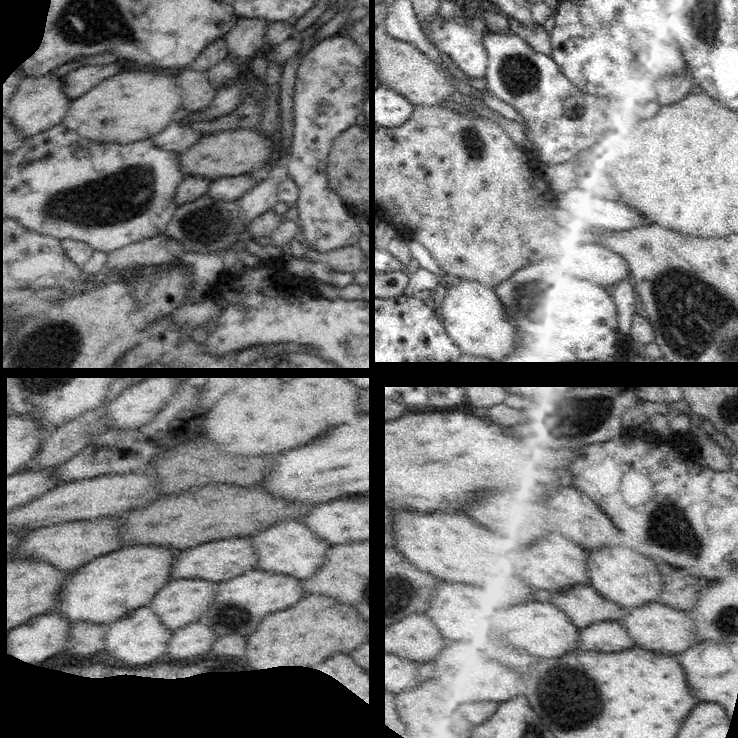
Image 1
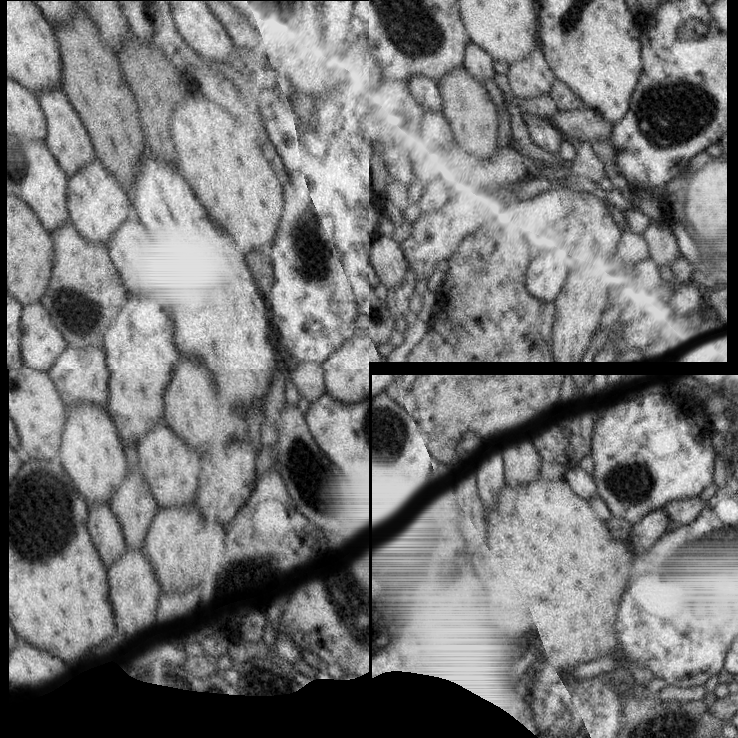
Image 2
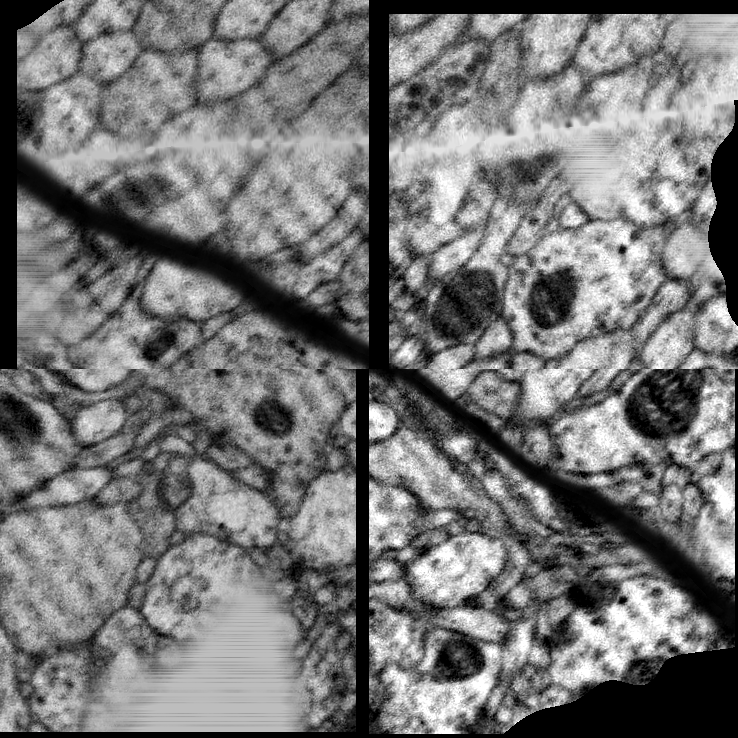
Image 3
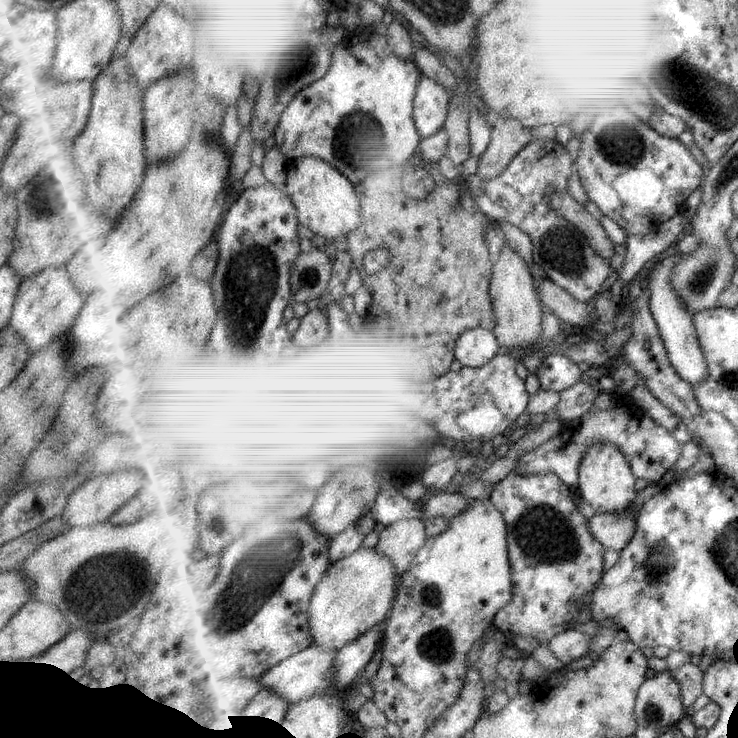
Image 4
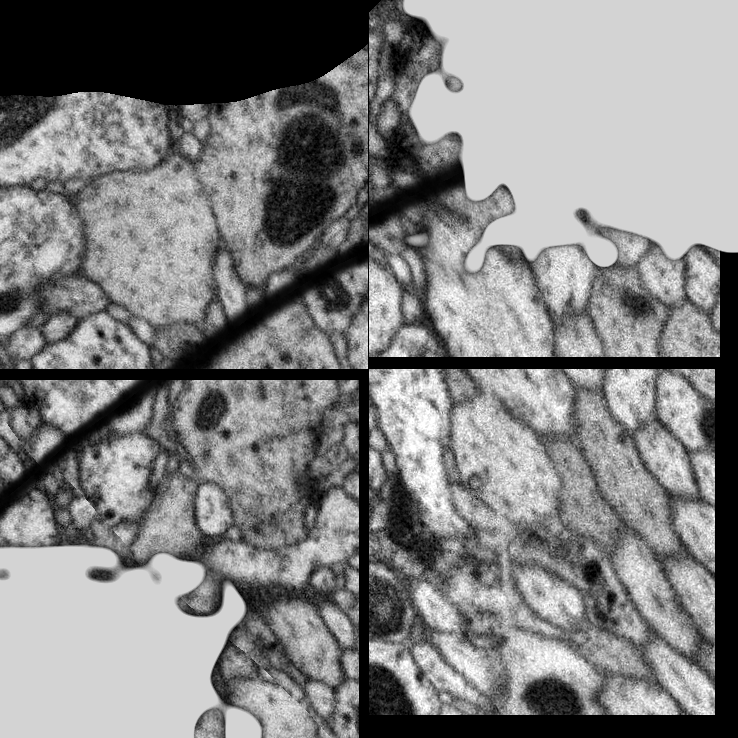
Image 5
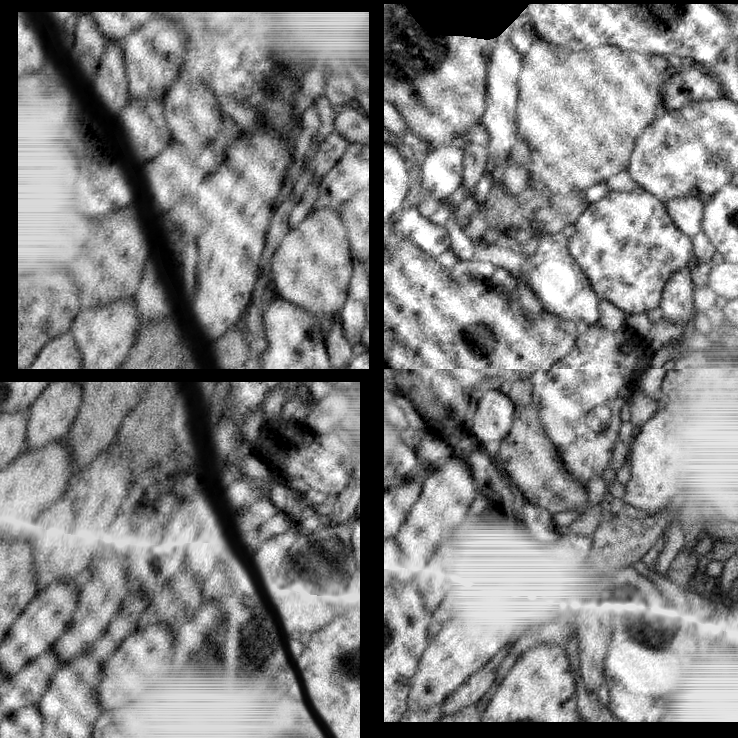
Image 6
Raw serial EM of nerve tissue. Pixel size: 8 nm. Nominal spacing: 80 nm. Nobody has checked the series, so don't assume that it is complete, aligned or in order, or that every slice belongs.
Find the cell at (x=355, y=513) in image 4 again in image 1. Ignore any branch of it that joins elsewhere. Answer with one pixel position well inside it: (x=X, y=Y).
(x=240, y=149)

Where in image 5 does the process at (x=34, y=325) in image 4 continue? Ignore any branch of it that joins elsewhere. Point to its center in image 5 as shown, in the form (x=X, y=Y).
(x=629, y=389)

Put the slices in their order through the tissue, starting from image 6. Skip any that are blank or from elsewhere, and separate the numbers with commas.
6, 3, 5, 1, 2, 4

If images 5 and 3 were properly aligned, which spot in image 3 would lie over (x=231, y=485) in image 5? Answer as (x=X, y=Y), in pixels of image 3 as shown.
(x=340, y=399)

